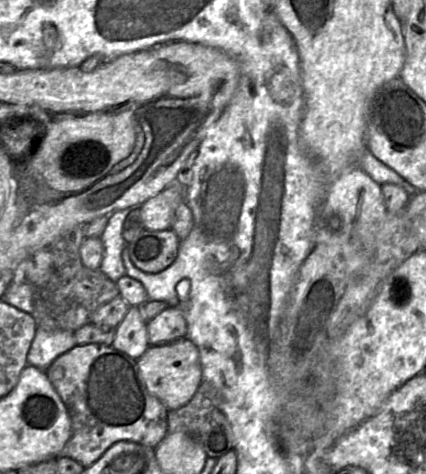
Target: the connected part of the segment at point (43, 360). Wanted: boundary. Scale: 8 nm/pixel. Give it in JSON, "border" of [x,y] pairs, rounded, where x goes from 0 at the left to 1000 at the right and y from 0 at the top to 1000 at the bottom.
{"border":[[[85,690],[63,745],[63,770],[108,785],[131,755],[181,730],[169,700],[108,698]]]}

